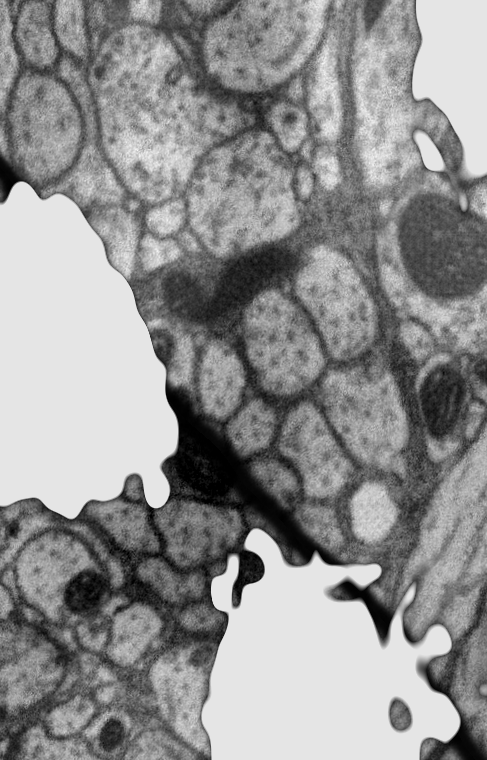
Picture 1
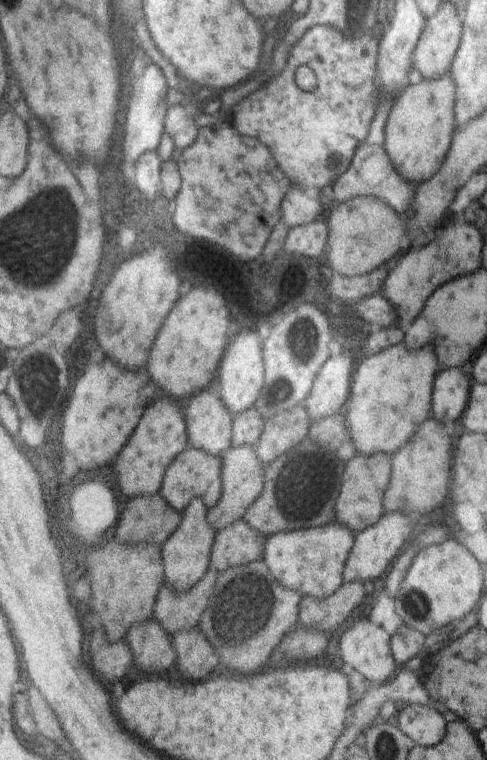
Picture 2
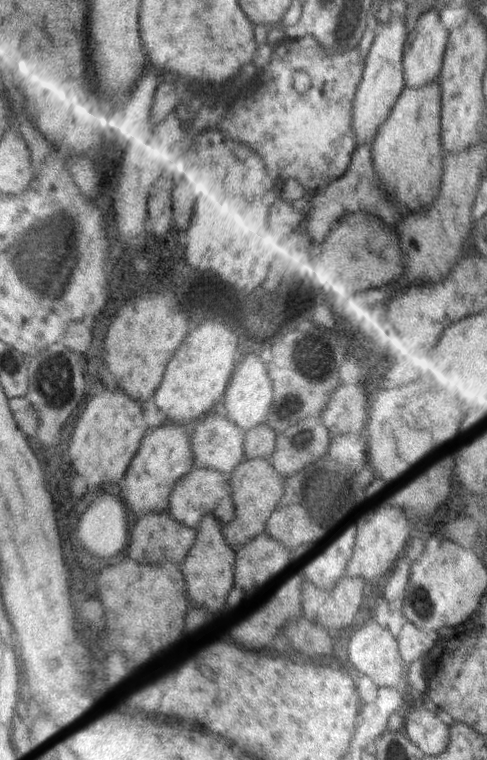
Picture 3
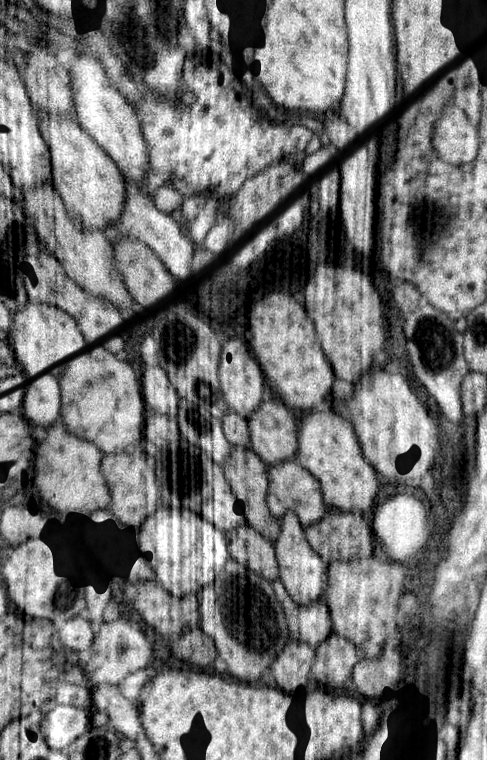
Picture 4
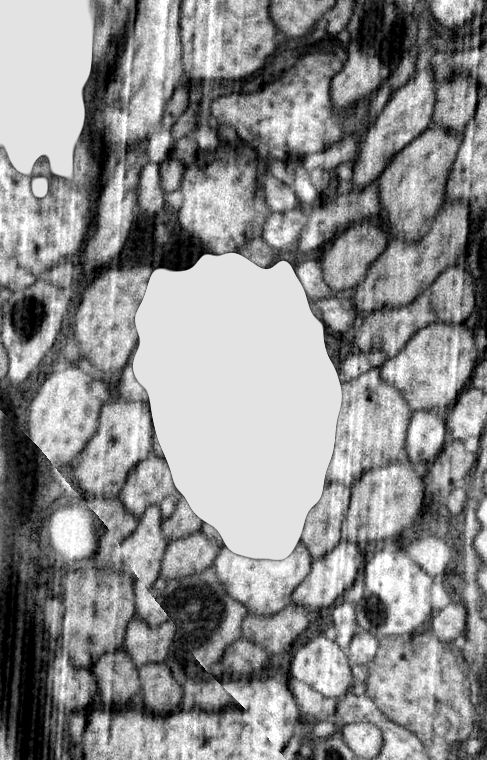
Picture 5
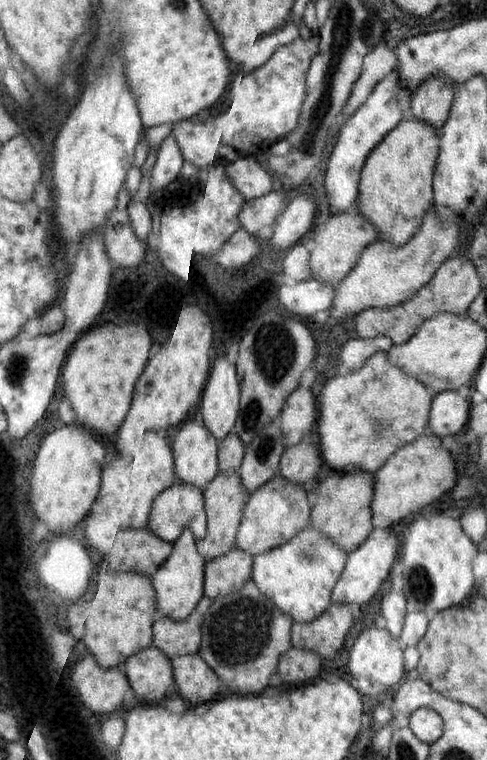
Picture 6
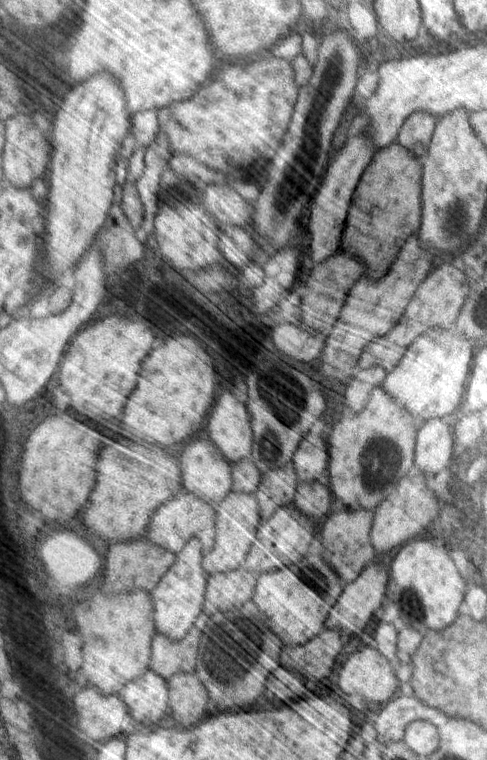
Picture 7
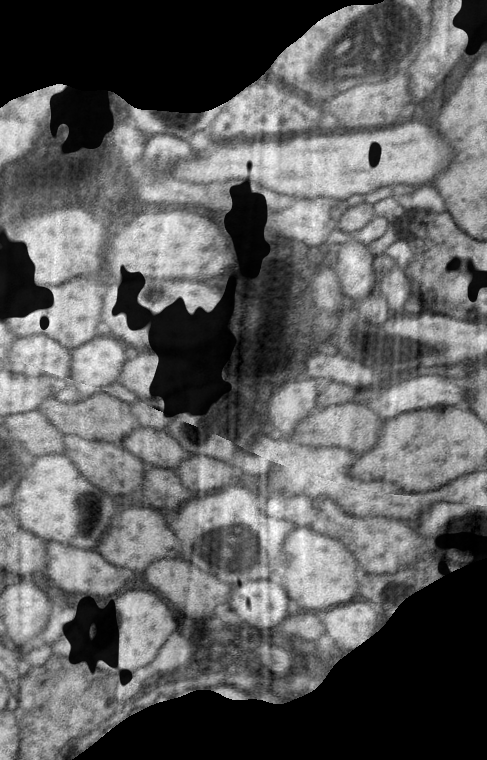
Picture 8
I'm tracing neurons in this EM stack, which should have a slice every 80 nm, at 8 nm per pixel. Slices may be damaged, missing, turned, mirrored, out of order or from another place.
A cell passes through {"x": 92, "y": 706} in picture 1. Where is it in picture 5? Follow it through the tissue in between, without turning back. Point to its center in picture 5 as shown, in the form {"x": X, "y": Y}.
{"x": 365, "y": 740}

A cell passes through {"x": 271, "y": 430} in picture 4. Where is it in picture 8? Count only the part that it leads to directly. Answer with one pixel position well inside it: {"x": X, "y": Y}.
{"x": 96, "y": 366}

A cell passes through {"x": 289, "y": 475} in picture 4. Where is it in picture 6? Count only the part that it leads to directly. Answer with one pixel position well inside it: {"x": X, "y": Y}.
{"x": 181, "y": 508}

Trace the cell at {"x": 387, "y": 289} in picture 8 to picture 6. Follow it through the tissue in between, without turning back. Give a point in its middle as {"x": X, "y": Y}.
{"x": 245, "y": 173}

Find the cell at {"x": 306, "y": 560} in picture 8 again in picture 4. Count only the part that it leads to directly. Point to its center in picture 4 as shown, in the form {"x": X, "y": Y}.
{"x": 51, "y": 351}

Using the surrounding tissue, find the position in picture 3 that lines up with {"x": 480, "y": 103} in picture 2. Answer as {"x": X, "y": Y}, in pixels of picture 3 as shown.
{"x": 470, "y": 101}

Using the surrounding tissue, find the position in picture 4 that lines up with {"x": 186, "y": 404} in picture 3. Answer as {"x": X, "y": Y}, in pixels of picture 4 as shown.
{"x": 297, "y": 379}

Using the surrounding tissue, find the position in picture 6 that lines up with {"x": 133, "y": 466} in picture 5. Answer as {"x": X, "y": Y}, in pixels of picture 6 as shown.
{"x": 160, "y": 484}

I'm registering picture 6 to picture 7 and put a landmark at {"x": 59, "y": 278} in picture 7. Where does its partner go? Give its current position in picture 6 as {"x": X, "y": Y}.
{"x": 53, "y": 296}

